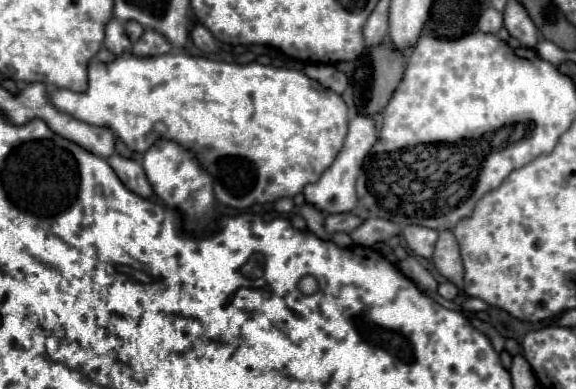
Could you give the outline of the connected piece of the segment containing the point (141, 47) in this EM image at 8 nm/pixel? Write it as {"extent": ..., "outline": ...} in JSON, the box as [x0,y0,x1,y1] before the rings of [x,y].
{"extent":[133,28,171,56],"outline":[[[147,28],[143,36],[133,44],[133,52],[139,52],[139,56],[159,56],[171,52],[171,44],[163,34]]]}

